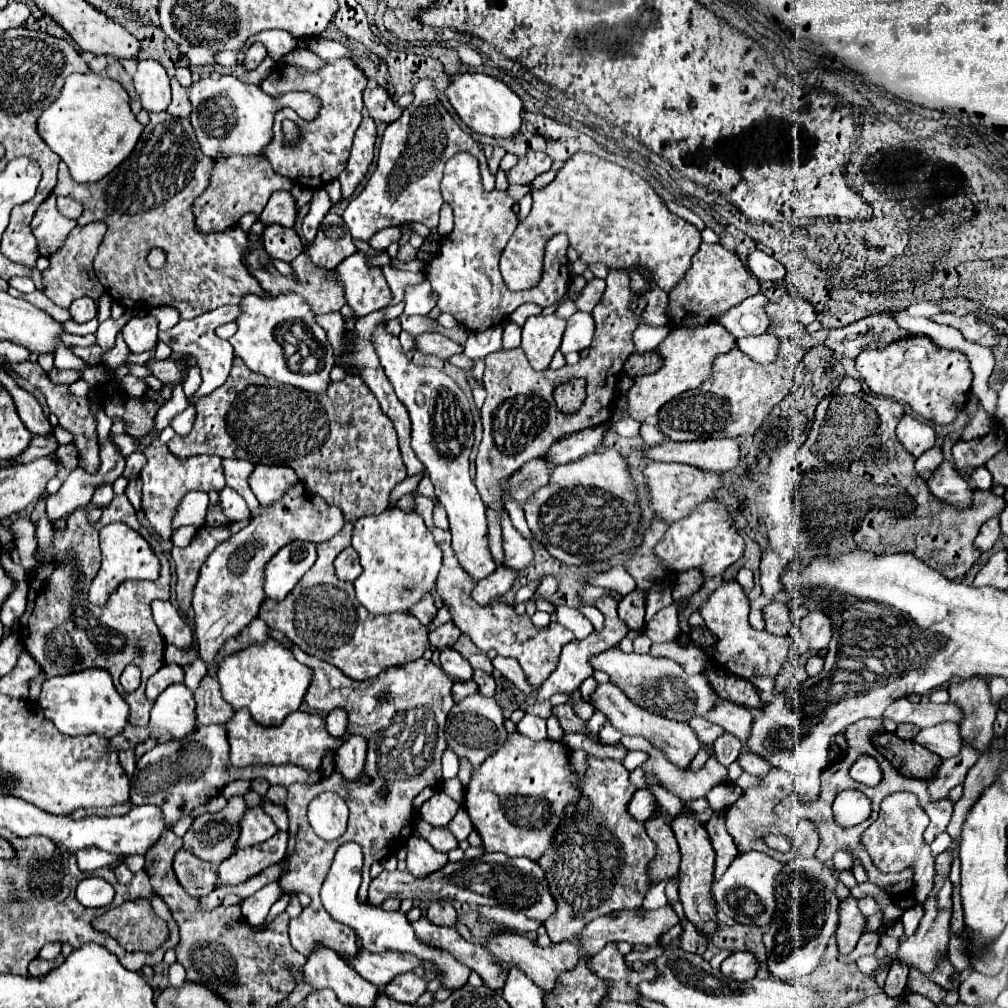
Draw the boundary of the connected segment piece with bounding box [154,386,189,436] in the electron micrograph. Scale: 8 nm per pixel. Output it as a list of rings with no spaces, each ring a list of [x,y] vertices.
[[[176,386],[172,398],[166,404],[162,404],[162,408],[156,414],[156,420],[154,420],[154,436],[158,436],[160,430],[164,430],[166,426],[170,426],[172,418],[183,412],[188,406],[188,398],[186,398],[182,386]]]

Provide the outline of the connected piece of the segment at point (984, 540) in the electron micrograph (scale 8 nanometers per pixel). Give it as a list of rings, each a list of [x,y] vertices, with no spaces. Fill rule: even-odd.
[[[994,516],[994,518],[990,518],[990,520],[986,520],[982,524],[982,528],[980,528],[980,532],[978,532],[976,540],[974,540],[974,546],[980,552],[988,552],[994,546],[998,536],[1000,536],[1000,520],[998,520],[998,516]]]

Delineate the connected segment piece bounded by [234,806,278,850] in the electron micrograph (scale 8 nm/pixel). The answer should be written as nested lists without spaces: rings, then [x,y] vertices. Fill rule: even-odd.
[[[260,806],[258,808],[248,808],[246,814],[242,816],[238,842],[236,842],[234,848],[238,850],[238,848],[246,848],[246,846],[254,846],[254,844],[266,842],[276,832],[278,832],[276,824],[272,822],[272,818]]]

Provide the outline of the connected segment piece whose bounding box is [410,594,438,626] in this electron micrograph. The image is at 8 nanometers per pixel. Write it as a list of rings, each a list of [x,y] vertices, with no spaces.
[[[426,594],[426,596],[416,604],[416,606],[410,608],[410,614],[416,616],[424,626],[428,626],[428,624],[434,620],[436,612],[438,612],[438,608],[436,608],[436,604],[434,604],[432,594]]]

